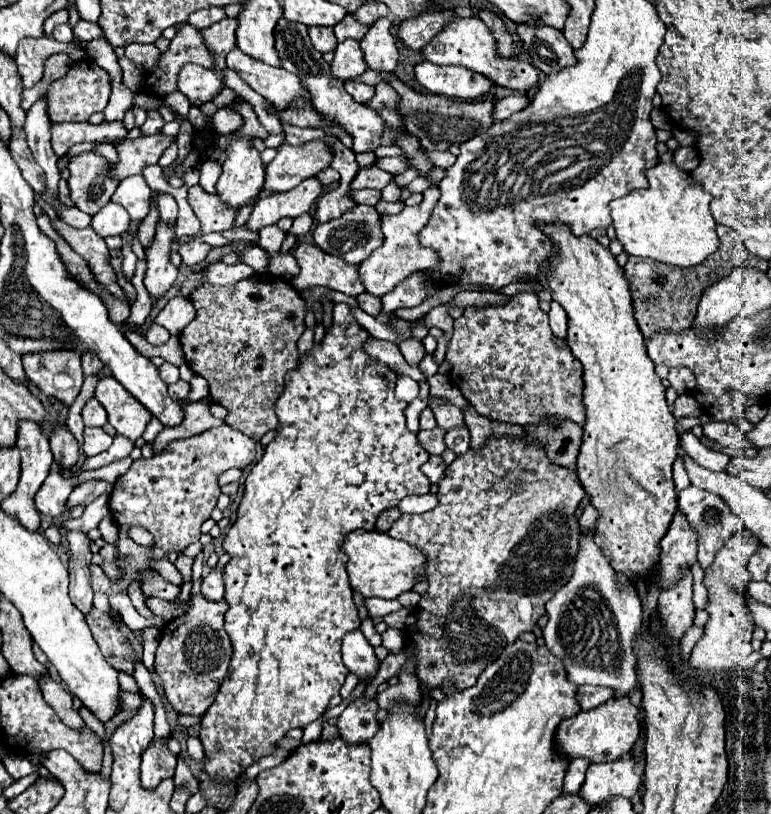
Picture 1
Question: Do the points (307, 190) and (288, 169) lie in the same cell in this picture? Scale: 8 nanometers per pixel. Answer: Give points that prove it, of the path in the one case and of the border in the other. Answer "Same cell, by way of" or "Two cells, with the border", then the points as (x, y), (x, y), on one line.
Two cells, with the border (265, 193), (276, 194), (281, 192), (288, 192), (289, 190), (296, 188), (303, 180), (316, 177)

